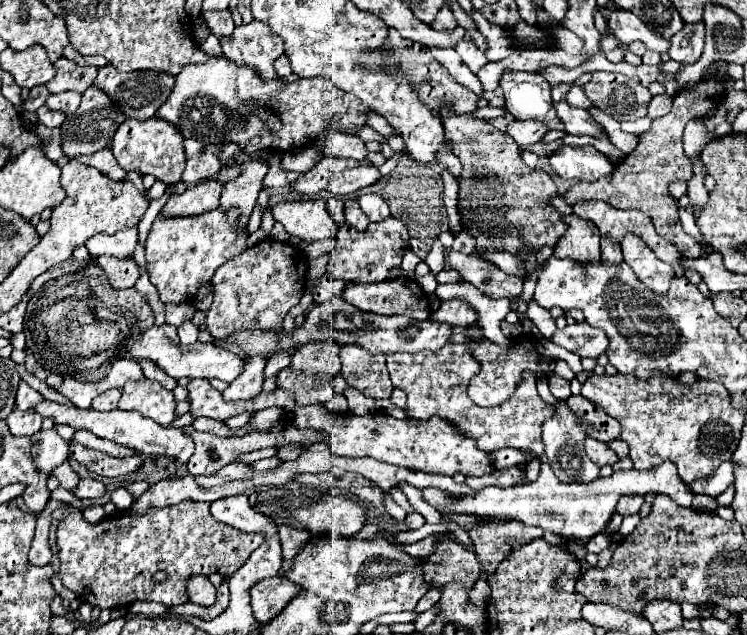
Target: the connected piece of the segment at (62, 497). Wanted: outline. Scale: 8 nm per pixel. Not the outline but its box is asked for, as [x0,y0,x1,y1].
[51,489,89,509]

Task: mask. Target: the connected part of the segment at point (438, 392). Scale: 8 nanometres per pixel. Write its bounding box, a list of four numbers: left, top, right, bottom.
[387,343,549,457]

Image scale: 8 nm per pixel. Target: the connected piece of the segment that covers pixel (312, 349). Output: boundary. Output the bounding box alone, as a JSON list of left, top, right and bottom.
[291,341,341,381]

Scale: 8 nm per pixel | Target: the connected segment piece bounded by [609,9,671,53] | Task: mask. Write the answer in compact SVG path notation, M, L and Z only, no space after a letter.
M611 9L609 11L609 29L623 45L629 45L631 41L641 41L651 51L657 51L657 53L669 51L671 41L665 39L663 35L655 33L653 29L649 29L637 15L633 15L629 11Z

